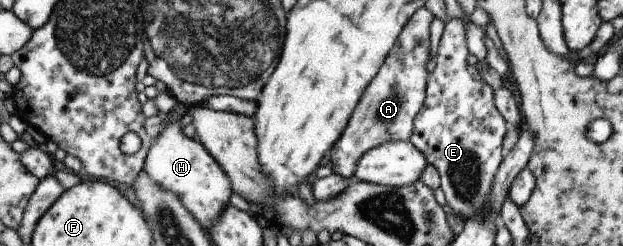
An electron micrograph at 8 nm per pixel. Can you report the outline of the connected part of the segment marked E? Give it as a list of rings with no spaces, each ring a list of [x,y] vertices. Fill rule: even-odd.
[[[461,19],[445,23],[437,50],[436,68],[428,76],[426,97],[415,117],[410,141],[437,169],[448,205],[470,219],[486,211],[491,185],[504,159],[502,142],[509,126],[495,106],[494,90],[482,79],[477,66],[467,63],[470,52]]]

